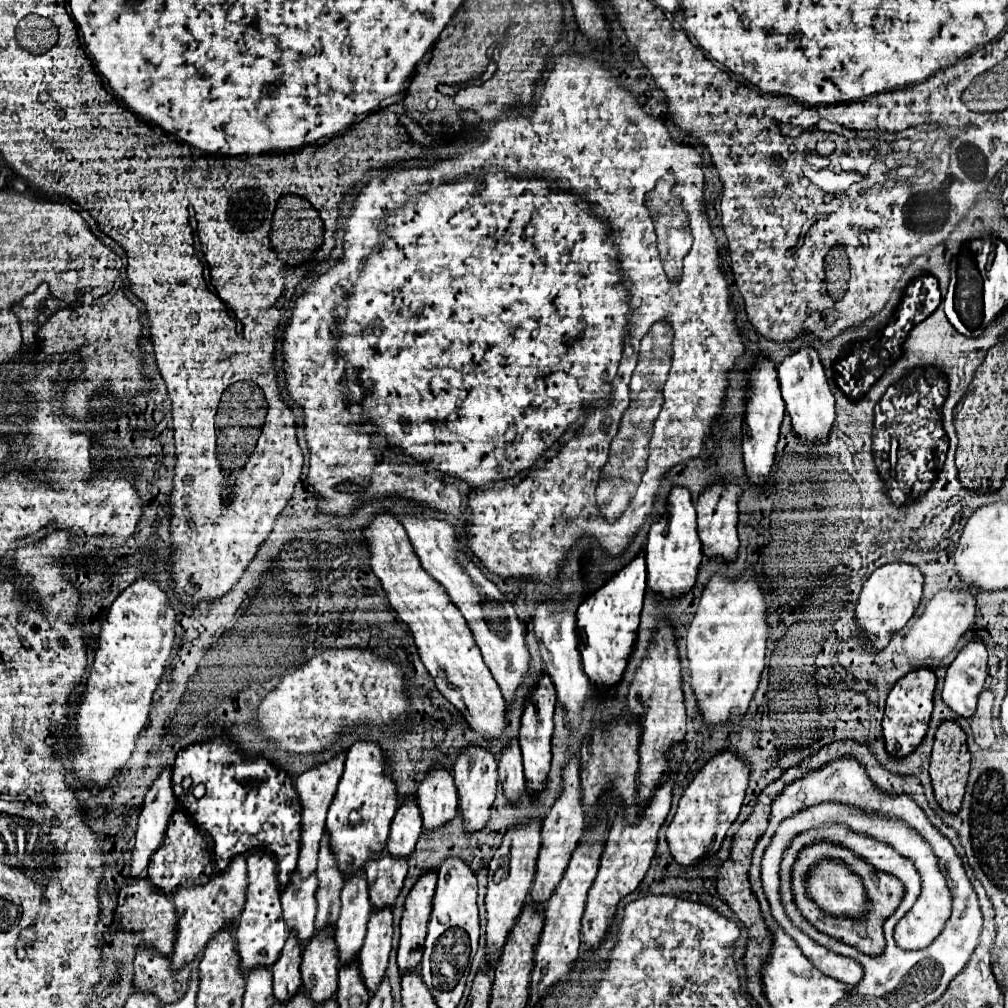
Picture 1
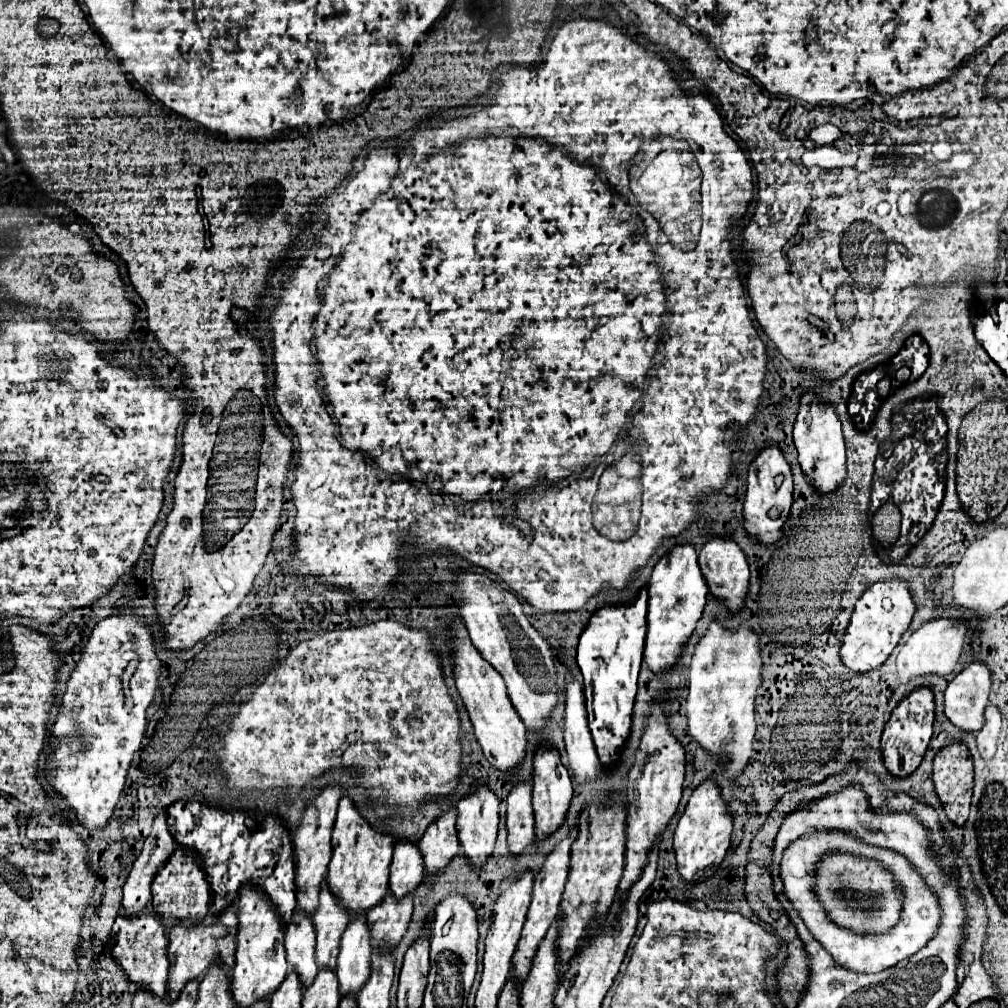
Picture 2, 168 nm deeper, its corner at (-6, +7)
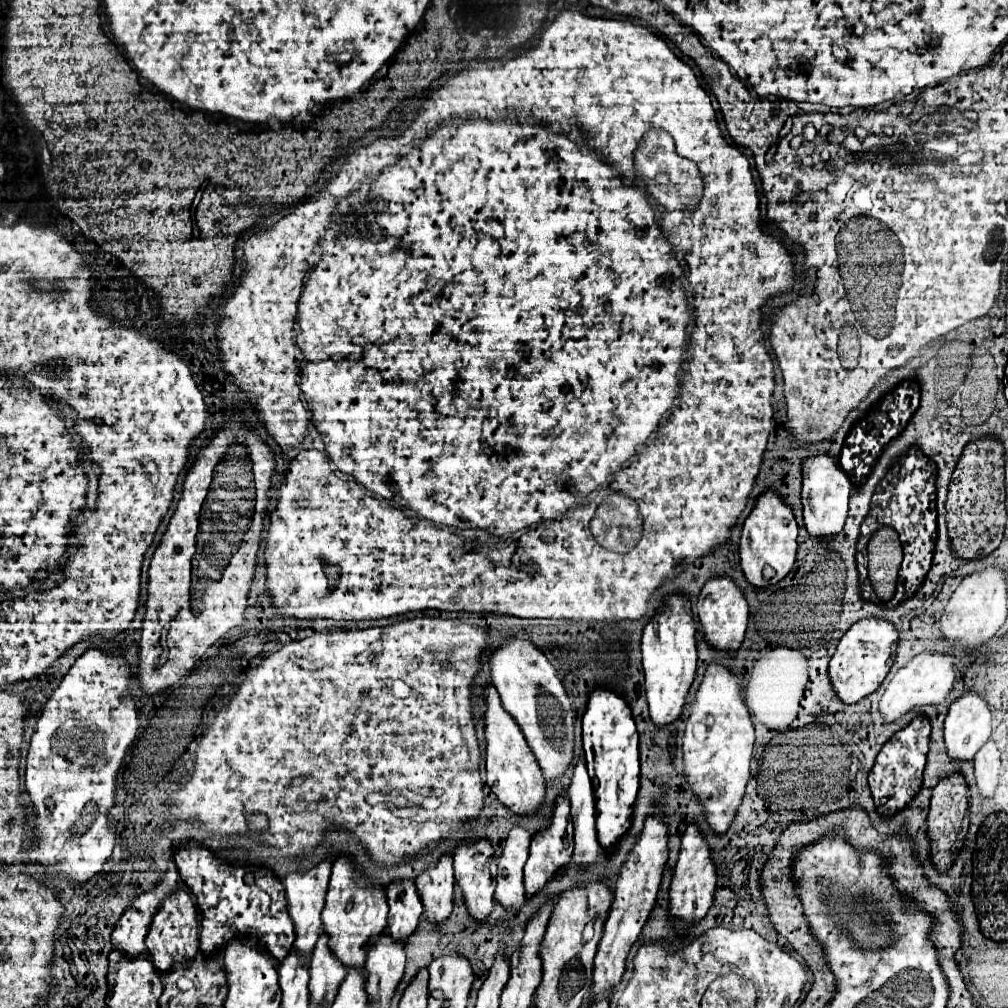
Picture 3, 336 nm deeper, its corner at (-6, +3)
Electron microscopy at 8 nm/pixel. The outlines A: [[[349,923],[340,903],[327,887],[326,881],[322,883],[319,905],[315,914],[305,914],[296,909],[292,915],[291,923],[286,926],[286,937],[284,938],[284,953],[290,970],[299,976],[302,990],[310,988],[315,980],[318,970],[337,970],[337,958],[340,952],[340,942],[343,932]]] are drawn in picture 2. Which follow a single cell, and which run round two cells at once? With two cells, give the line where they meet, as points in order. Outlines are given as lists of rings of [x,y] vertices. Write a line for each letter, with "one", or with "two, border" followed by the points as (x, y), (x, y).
A: two, border (312, 916), (311, 921), (315, 933), (314, 963), (318, 969)

